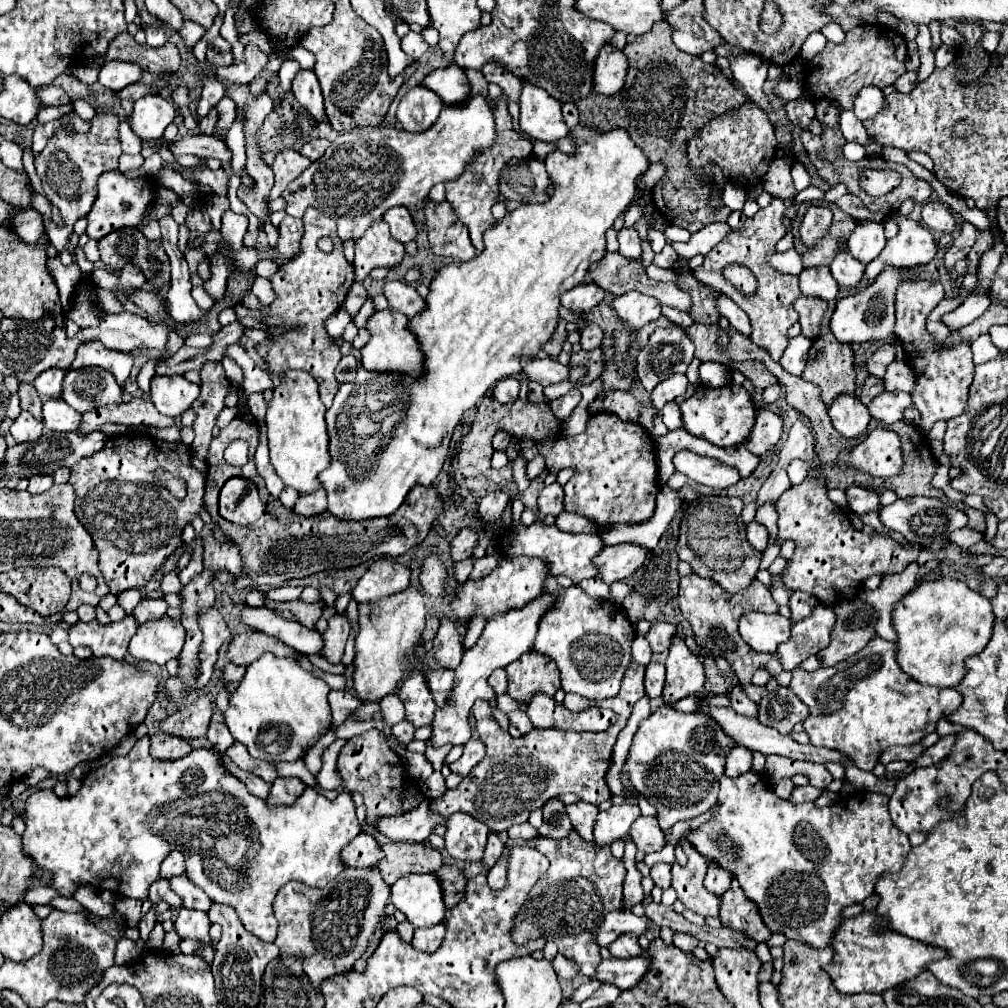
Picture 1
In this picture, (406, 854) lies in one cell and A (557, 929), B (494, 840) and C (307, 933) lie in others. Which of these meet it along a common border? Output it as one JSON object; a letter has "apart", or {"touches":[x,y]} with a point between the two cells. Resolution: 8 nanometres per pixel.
{"A":"apart","B":"apart","C":{"touches":[382,877]}}

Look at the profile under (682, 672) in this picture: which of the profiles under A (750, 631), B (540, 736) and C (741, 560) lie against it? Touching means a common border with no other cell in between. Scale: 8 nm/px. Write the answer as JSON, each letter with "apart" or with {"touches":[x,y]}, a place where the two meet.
{"A":"apart","B":"apart","C":"apart"}

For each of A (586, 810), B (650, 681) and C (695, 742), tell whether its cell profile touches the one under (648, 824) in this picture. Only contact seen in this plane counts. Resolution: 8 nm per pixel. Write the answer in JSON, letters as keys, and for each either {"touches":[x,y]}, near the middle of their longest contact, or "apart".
{"A":"apart","B":"apart","C":{"touches":[660,826]}}

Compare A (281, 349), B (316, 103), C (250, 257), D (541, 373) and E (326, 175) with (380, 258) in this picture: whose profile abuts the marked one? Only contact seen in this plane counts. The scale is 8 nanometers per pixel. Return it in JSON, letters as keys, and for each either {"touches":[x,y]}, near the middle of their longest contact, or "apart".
{"A":{"touches":[354,271]},"B":"apart","C":"apart","D":"apart","E":{"touches":[368,227]}}

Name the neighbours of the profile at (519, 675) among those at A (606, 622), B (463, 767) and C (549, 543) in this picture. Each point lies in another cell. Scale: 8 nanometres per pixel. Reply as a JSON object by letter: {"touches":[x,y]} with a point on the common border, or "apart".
{"A":{"touches":[555,663]},"B":"apart","C":"apart"}

